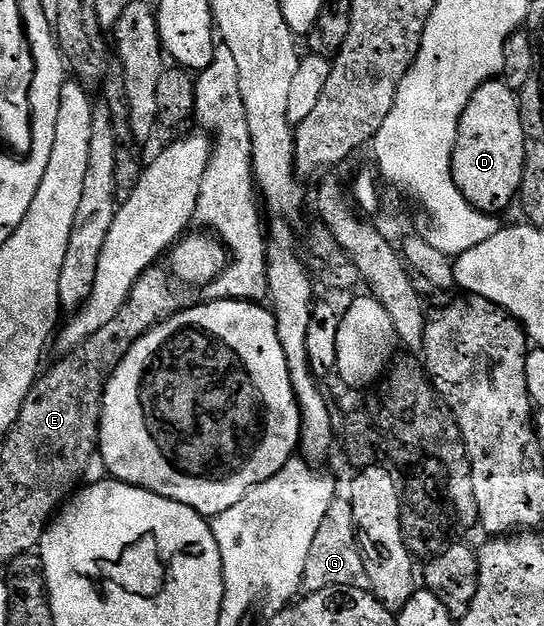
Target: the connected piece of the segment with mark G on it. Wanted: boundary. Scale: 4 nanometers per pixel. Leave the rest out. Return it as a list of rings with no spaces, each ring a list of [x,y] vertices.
[[[335,498],[332,506],[328,506],[328,514],[324,514],[324,520],[320,522],[320,530],[316,530],[316,538],[312,538],[301,591],[309,594],[325,588],[369,589],[369,586],[362,550],[358,547],[358,529],[354,527],[352,506],[349,499]]]

